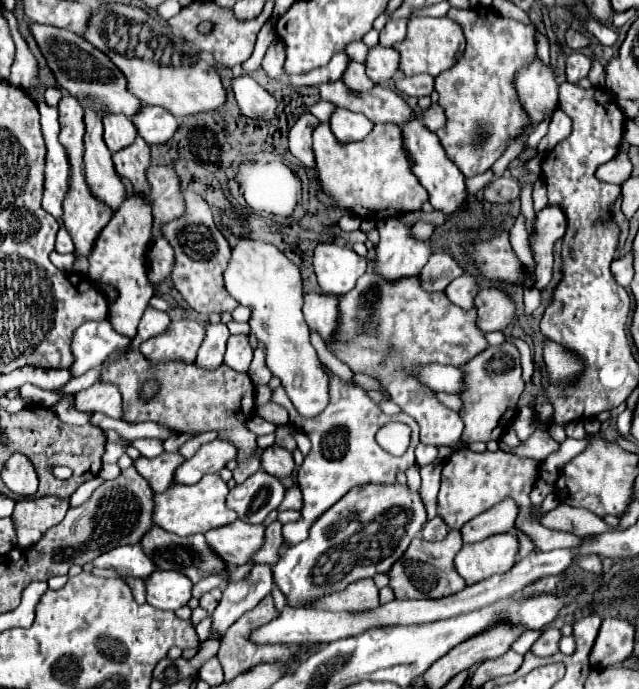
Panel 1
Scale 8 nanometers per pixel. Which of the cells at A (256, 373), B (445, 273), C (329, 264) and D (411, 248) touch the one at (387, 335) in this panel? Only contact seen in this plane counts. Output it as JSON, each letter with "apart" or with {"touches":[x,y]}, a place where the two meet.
{"A":"apart","B":{"touches":[427,290]},"C":{"touches":[354,285]},"D":{"touches":[391,281]}}

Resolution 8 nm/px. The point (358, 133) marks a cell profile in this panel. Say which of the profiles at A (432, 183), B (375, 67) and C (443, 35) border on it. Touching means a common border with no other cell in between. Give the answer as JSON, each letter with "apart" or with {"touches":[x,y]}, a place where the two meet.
{"A":"apart","B":"apart","C":"apart"}

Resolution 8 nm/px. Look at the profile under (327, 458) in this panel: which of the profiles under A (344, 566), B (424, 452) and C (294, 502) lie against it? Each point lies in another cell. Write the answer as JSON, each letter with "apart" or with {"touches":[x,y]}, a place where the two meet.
{"A":{"touches":[334,504]},"B":{"touches":[414,451]},"C":{"touches":[301,495]}}

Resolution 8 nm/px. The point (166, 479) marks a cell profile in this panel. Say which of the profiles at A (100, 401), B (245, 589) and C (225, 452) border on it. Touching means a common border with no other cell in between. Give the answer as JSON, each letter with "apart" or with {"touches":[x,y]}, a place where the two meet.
{"A":"apart","B":"apart","C":{"touches":[176,471]}}

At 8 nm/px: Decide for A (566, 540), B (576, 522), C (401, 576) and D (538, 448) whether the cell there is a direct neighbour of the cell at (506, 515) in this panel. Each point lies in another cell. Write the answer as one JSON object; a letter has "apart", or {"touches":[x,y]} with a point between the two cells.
{"A":{"touches":[493,506]},"B":"apart","C":{"touches":[462,537]},"D":"apart"}

